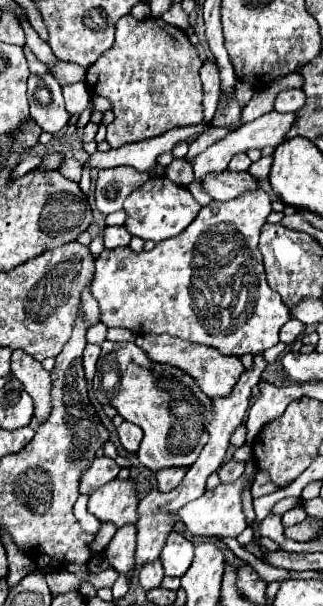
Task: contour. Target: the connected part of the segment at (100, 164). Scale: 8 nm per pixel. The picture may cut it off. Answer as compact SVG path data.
M205 122L197 126L183 126L165 132L163 136L155 136L151 140L125 144L119 148L111 148L109 152L95 152L91 154L85 168L117 168L117 166L131 166L137 172L151 172L155 168L155 158L161 152L171 152L177 142L189 142L195 134L205 130Z

